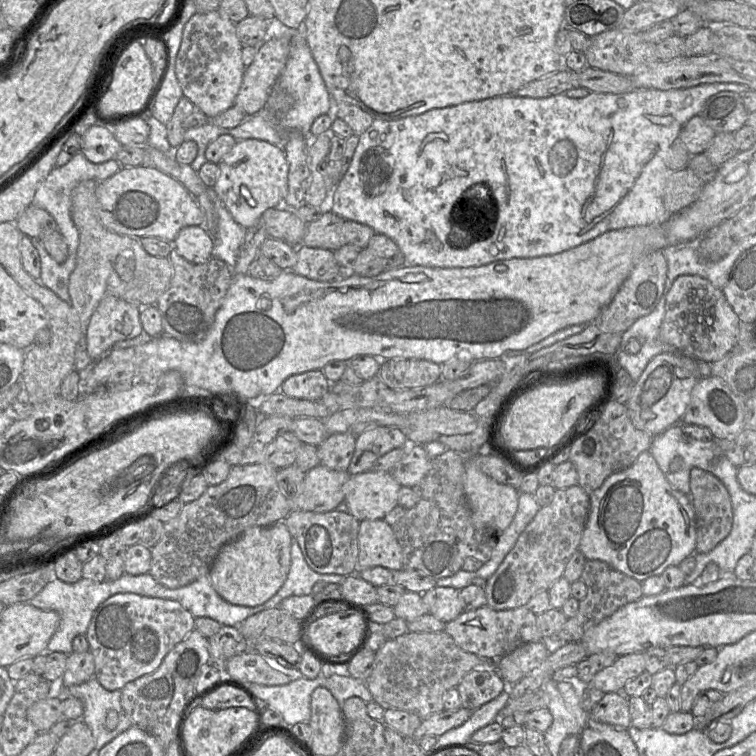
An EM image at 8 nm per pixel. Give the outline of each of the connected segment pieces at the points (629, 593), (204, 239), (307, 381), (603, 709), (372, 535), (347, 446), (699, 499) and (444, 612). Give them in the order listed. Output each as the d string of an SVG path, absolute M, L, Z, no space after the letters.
M587 560L580 579L586 584L587 594L579 601L577 614L568 618L556 633L563 643L580 641L590 628L610 617L622 606L637 601L643 596L642 582L615 570L600 560Z
M203 225L182 228L169 243L184 259L194 264L207 262L214 248L214 238Z
M312 370L287 378L280 387L284 395L296 399L318 400L331 389L323 370Z
M622 690L605 693L590 711L591 717L605 724L627 729L631 725L628 696Z
M384 519L360 521L358 559L355 574L381 566L391 571L403 569L402 550L392 526Z
M347 433L329 434L318 446L320 465L336 471L347 471L354 454L356 436Z
M693 468L690 472L690 498L696 522L695 553L708 553L731 531L733 513L730 495L724 484L713 474Z
M435 586L422 593L422 600L428 608L428 613L445 623L454 620L465 611L460 590L452 587Z

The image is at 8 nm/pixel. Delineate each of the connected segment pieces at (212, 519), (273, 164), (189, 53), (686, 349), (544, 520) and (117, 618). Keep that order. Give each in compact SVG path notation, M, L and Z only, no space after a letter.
M265 463L233 466L228 477L222 483L208 486L197 500L183 504L178 516L164 523L160 540L151 548L149 574L158 583L169 589L186 586L201 576L208 576L220 549L246 529L254 526L269 526L284 521L292 512L292 507L291 500L288 500L278 488L277 470L279 469Z
M259 139L238 140L218 166L213 189L233 219L244 229L254 226L267 209L283 205L288 189L289 165L282 146Z
M216 10L196 13L184 27L176 58L176 77L183 95L208 119L235 105L242 84L246 67L242 62L243 46L237 37L236 25Z
M682 275L675 279L668 293L659 339L680 353L712 363L736 348L741 325L722 290L703 277Z
M581 486L556 489L551 503L540 507L501 565L487 579L487 606L496 610L523 607L537 592L548 590L563 576L568 561L578 549L589 512L590 495Z
M118 593L105 600L94 612L86 632L94 656L94 677L108 691L121 690L128 682L153 673L167 653L195 629L195 618L179 602L134 593Z

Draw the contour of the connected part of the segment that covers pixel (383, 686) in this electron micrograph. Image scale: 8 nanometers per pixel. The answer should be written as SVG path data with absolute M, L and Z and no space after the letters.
M407 632L393 639L388 639L375 653L374 668L365 681L373 701L385 710L401 709L417 715L422 721L434 713L444 710L444 694L458 686L462 678L473 669L494 668L495 661L485 659L461 649L446 632L419 633Z

